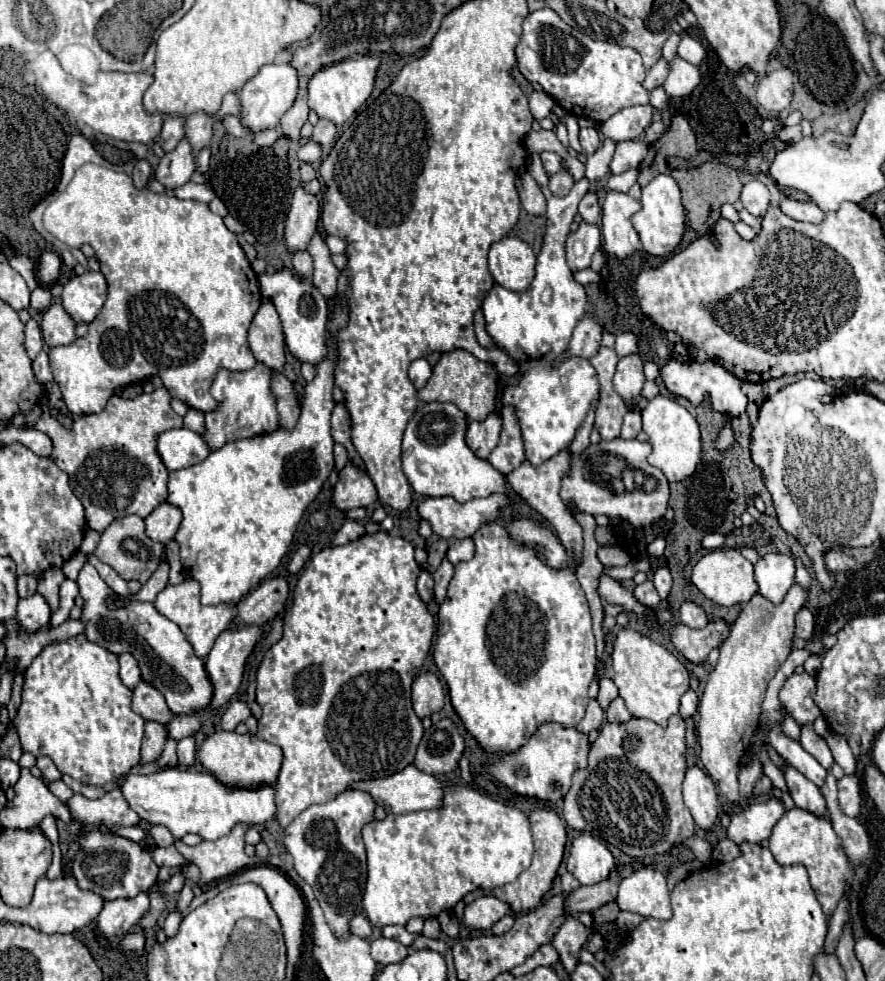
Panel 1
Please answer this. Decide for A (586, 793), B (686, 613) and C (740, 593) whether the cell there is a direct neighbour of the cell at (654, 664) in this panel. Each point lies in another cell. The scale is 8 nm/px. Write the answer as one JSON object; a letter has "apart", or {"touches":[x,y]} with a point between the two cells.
{"A":{"touches":[654,721]},"B":"apart","C":"apart"}

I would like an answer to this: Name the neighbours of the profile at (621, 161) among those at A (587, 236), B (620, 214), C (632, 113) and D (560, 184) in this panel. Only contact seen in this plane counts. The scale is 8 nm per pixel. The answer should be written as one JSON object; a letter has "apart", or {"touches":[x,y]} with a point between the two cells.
{"A":"apart","B":"apart","C":{"touches":[627,140]},"D":"apart"}

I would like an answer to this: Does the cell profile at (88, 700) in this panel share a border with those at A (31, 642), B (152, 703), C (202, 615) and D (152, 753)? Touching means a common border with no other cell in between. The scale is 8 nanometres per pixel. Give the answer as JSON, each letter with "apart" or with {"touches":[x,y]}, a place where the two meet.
{"A":{"touches":[47,646]},"B":{"touches":[133,710]},"C":"apart","D":{"touches":[141,742]}}

